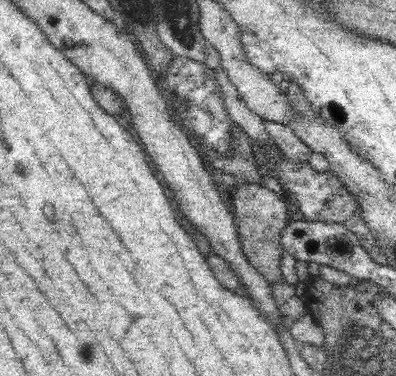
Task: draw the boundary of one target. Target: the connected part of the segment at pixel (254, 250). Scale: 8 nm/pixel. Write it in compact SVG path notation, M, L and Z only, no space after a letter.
M244 183L234 193L231 193L232 213L235 217L241 249L250 264L262 274L262 277L271 284L280 284L284 280L280 271L283 246L280 243L280 234L289 223L289 216L284 196L278 198L274 191L264 188L262 185Z

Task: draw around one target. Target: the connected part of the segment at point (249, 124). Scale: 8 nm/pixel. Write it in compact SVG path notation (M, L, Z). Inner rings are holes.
M221 69L215 70L215 78L220 86L220 91L222 91L222 99L224 99L224 104L233 123L240 127L260 148L270 144L271 136L265 129L264 121L248 110L238 89L232 85L226 72Z

